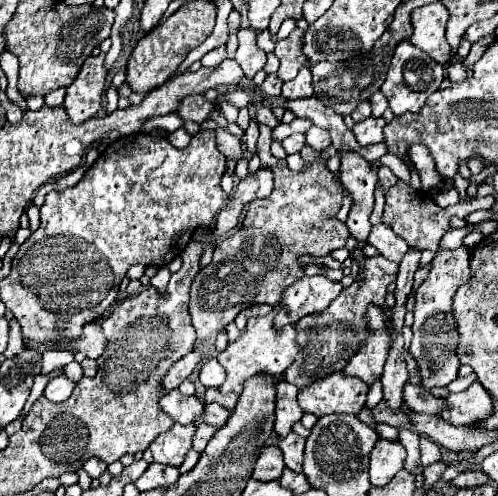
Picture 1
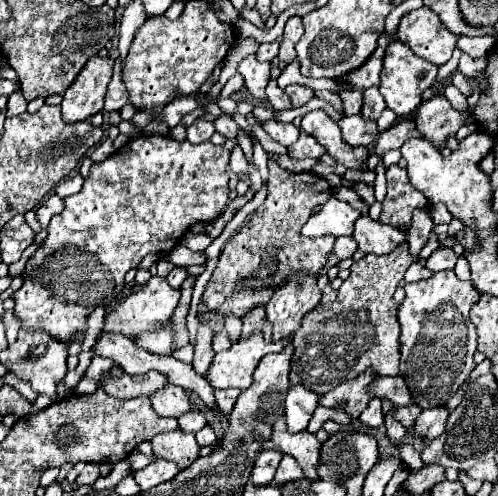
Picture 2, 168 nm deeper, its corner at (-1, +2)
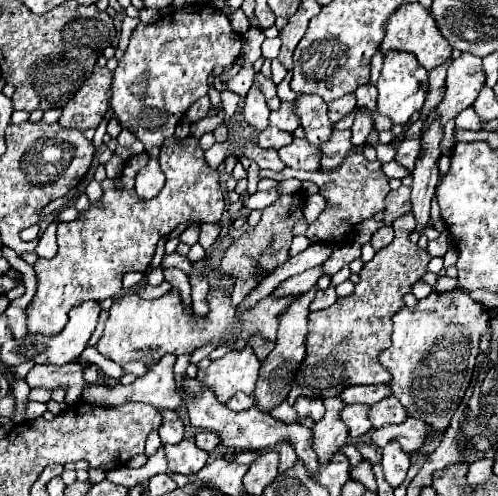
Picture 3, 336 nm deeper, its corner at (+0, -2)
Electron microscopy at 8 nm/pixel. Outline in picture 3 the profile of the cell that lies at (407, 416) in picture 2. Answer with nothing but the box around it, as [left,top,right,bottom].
[370,396,406,428]

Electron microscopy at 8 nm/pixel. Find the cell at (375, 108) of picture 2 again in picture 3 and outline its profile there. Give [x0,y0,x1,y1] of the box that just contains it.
[350,108,374,148]

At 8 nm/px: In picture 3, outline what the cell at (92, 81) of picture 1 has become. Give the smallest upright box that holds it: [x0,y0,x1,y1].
[60,66,112,132]

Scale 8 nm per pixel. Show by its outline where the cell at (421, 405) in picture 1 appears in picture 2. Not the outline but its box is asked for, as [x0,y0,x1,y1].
[371,376,413,406]

